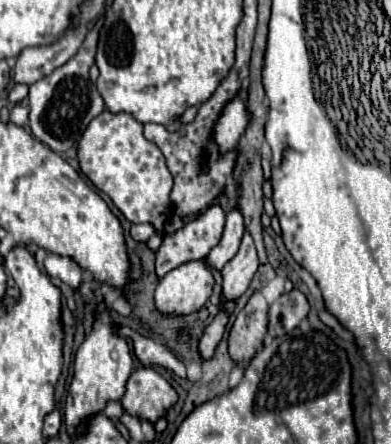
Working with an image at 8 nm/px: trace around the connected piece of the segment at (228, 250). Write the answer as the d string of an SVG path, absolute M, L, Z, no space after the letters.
M230 211L226 215L226 229L224 229L222 241L204 259L208 263L208 267L220 271L236 255L236 251L240 247L240 241L242 241L242 235L244 235L242 213L240 211Z

